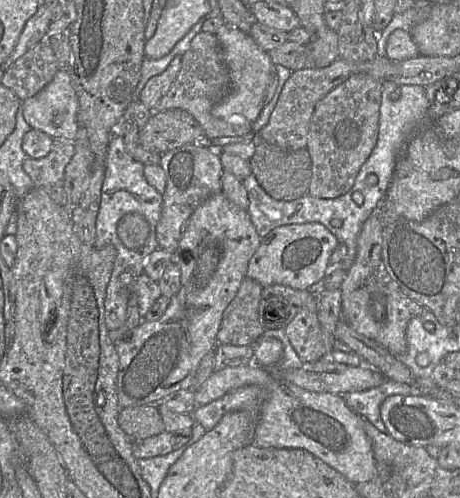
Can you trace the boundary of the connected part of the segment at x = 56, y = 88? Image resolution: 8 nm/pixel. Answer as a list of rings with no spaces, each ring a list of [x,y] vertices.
[[[68,68],[60,69],[44,89],[22,102],[25,121],[32,129],[42,131],[53,139],[64,139],[69,142],[74,142],[80,131],[77,121],[78,106],[78,98]]]

